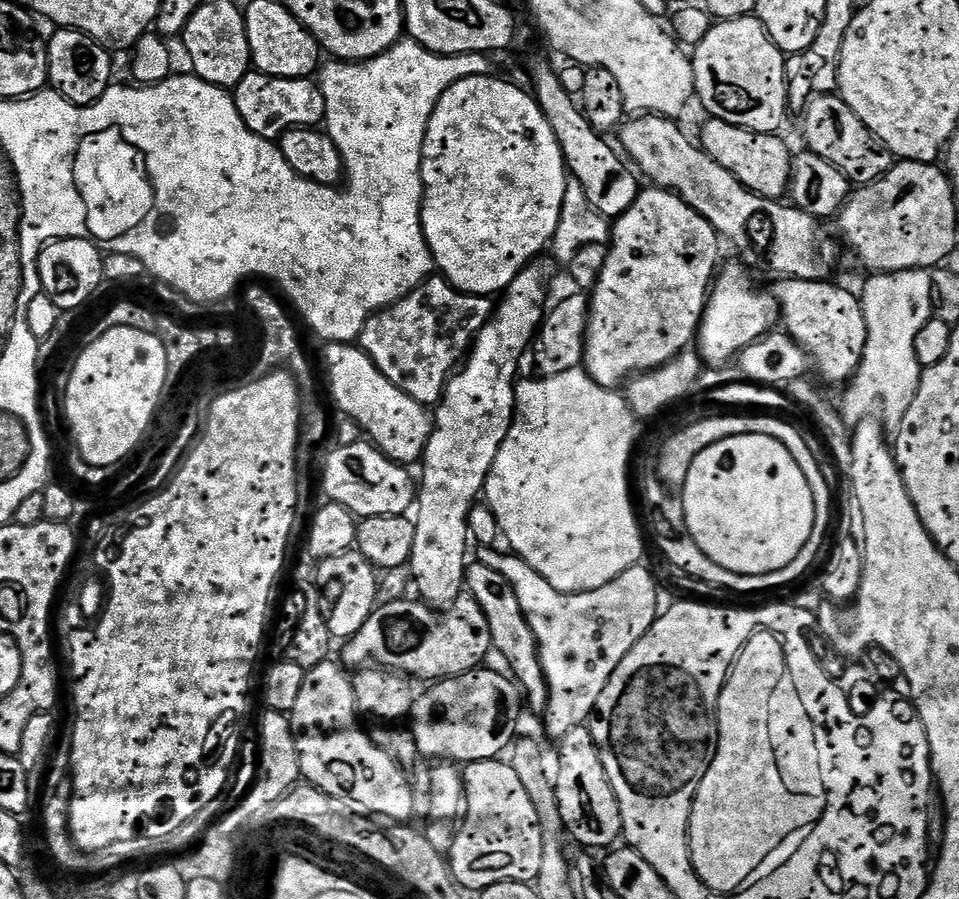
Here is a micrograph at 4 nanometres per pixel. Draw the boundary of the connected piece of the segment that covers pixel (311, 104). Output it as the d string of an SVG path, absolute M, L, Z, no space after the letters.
M249 70L246 78L238 82L234 95L238 114L242 114L242 122L246 122L246 126L250 126L254 134L273 142L279 141L291 128L320 126L326 120L326 94L321 90L319 83L308 78L278 78L268 76L264 72Z

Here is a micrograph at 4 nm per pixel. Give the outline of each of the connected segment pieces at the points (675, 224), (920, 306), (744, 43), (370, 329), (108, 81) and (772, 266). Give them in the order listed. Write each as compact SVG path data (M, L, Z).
M645 187L630 208L615 217L608 257L590 292L588 333L584 339L582 367L598 386L619 389L633 376L669 364L691 345L688 344L691 340L693 343L697 339L700 317L704 315L704 306L721 263L720 244L722 236L718 229L683 198L664 188Z
M915 268L901 272L877 272L869 275L867 279L864 289L859 289L858 292L862 314L866 318L866 350L862 354L862 362L858 370L843 389L844 397L839 398L838 405L847 425L855 426L863 420L877 416L884 426L885 433L895 434L914 403L914 394L918 394L922 369L918 362L918 354L914 354L914 341L918 339L922 326L926 326L926 322L934 318L932 274L929 269Z
M756 15L743 16L733 20L721 20L713 23L712 28L694 46L691 53L696 83L695 99L700 100L709 117L726 122L730 126L742 126L751 132L781 131L784 119L788 116L788 72L784 69L785 53L766 34L762 22Z
M433 274L390 307L377 310L366 322L358 347L398 390L410 394L414 402L436 406L454 369L465 359L482 328L493 319L493 313L494 304L489 297L460 292L443 276Z
M57 27L56 33L47 37L48 46L48 84L51 91L57 92L72 104L93 104L114 83L112 77L112 56L105 45L90 38L85 32L73 28Z
M787 206L788 208L784 208L781 212L776 212L772 216L772 245L768 248L768 268L772 272L777 272L775 275L777 277L783 278L785 280L826 280L829 279L833 274L832 267L836 264L836 244L837 241L834 239L832 241L832 236L827 232L825 225L821 223L821 221L817 220L814 214L806 214L802 210L798 210L795 206Z

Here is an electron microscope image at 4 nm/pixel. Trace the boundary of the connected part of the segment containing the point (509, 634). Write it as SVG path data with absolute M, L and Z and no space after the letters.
M472 563L467 565L464 573L466 591L478 602L478 606L482 606L482 614L486 614L486 622L490 622L493 649L497 653L500 651L501 658L508 663L507 671L519 685L527 707L532 707L536 714L543 714L548 705L548 683L542 670L540 649L536 647L534 630L530 630L530 622L524 620L522 606L518 606L518 598L514 595L510 582L506 582L502 574L490 570L490 566Z

